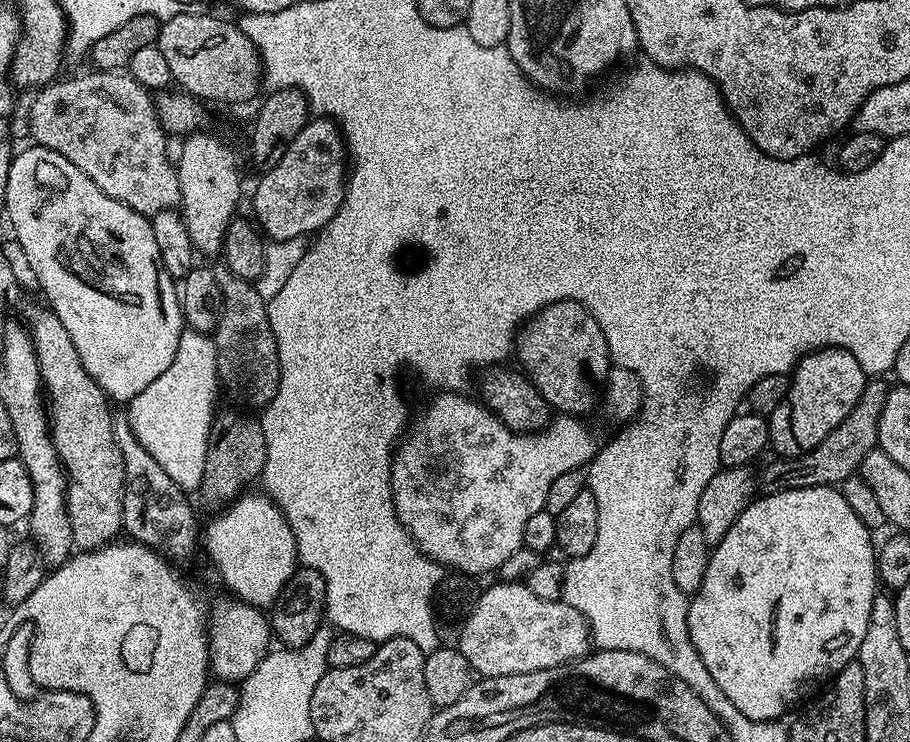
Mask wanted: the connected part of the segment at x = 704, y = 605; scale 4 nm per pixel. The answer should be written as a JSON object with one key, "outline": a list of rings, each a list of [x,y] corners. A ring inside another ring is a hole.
{"outline":[[[810,486],[809,488],[787,488],[785,492],[769,492],[749,504],[743,514],[726,530],[726,538],[712,548],[712,557],[706,566],[706,578],[702,578],[702,586],[691,597],[688,605],[688,641],[694,650],[706,662],[706,670],[710,670],[714,682],[746,714],[751,720],[781,719],[780,715],[800,696],[800,688],[807,686],[811,680],[819,676],[831,678],[840,672],[846,665],[857,659],[862,646],[862,634],[866,634],[866,622],[870,622],[870,606],[878,595],[878,577],[876,574],[876,548],[873,533],[850,510],[846,498],[842,498],[839,487]]]}

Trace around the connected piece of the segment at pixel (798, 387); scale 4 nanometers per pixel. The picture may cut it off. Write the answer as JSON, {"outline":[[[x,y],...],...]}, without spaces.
{"outline":[[[819,348],[802,357],[790,376],[786,398],[767,417],[770,448],[777,457],[804,457],[862,398],[866,377],[858,358],[841,348]]]}

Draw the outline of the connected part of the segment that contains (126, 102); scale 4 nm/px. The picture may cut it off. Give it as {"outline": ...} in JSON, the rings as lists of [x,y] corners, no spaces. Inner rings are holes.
{"outline":[[[88,70],[85,76],[64,79],[57,79],[35,93],[36,101],[28,112],[28,128],[36,139],[33,141],[39,147],[62,154],[66,162],[74,162],[74,166],[78,166],[78,170],[98,186],[98,190],[130,206],[130,210],[138,214],[151,218],[167,208],[175,209],[180,202],[178,174],[176,165],[166,158],[168,136],[160,125],[153,93],[123,71]]]}

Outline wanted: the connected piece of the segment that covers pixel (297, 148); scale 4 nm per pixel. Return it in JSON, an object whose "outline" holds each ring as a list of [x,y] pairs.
{"outline":[[[328,118],[308,121],[279,162],[261,175],[254,190],[253,217],[259,229],[268,234],[271,241],[286,241],[323,231],[344,201],[347,162],[346,145],[335,121]]]}

